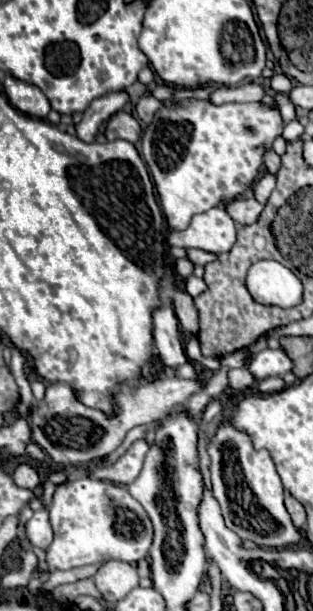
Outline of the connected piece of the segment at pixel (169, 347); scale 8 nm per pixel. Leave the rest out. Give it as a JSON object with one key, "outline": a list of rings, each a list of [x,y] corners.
{"outline":[[[162,307],[154,311],[154,339],[156,339],[158,357],[166,367],[176,369],[182,363],[188,363],[184,345],[180,341],[180,333],[178,333],[178,319],[172,307]]]}

